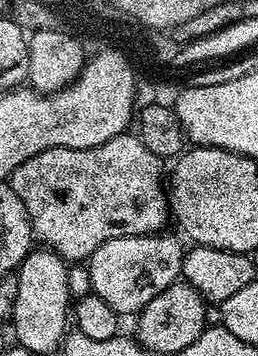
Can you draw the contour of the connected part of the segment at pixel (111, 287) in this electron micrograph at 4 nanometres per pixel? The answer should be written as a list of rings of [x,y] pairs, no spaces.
[[[161,232],[139,234],[129,238],[115,238],[102,244],[86,262],[90,272],[92,293],[97,294],[102,300],[106,300],[106,304],[110,304],[110,308],[114,308],[116,313],[121,316],[139,315],[140,311],[146,308],[146,304],[150,304],[150,300],[154,300],[154,296],[158,296],[158,292],[162,292],[171,282],[175,282],[181,277],[186,250],[185,247],[180,247],[181,239],[177,238],[171,238],[168,232]]]

